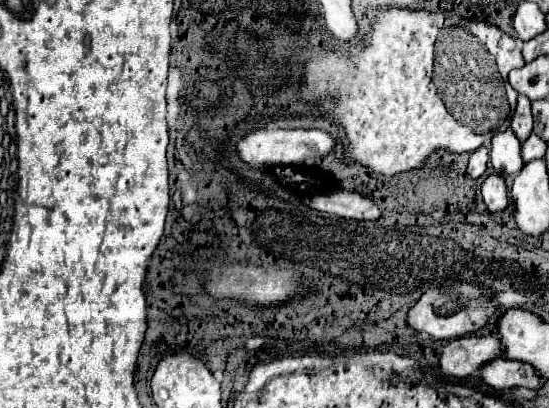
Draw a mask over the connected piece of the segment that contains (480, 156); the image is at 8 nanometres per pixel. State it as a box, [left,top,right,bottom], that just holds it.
[468,147,488,179]

